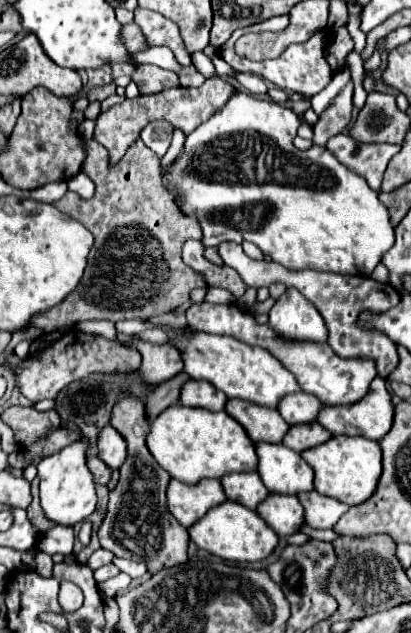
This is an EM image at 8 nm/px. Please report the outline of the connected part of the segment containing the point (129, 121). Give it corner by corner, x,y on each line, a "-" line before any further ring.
216,76
216,79
205,80
204,85
198,89
174,87
174,89
156,93
156,95
140,95
136,99
126,99
122,103
110,107
106,113
102,113
96,119
94,139
108,149
112,163
116,163
126,153
126,147
130,147
130,143
134,143
134,139
138,139
138,135
146,123
150,123
154,119
166,119
188,135
190,131
194,131
194,127
198,127
210,115
214,115
214,111
218,111
218,107
224,106
234,91
235,88
231,84

